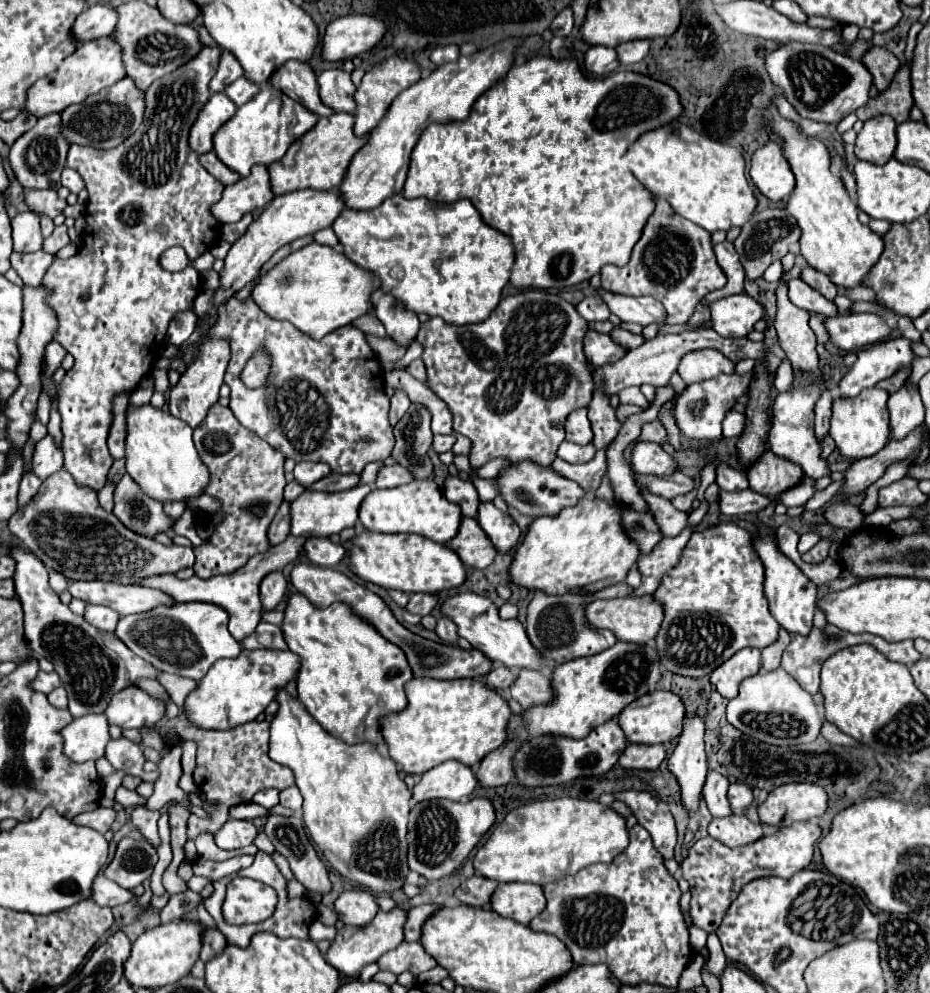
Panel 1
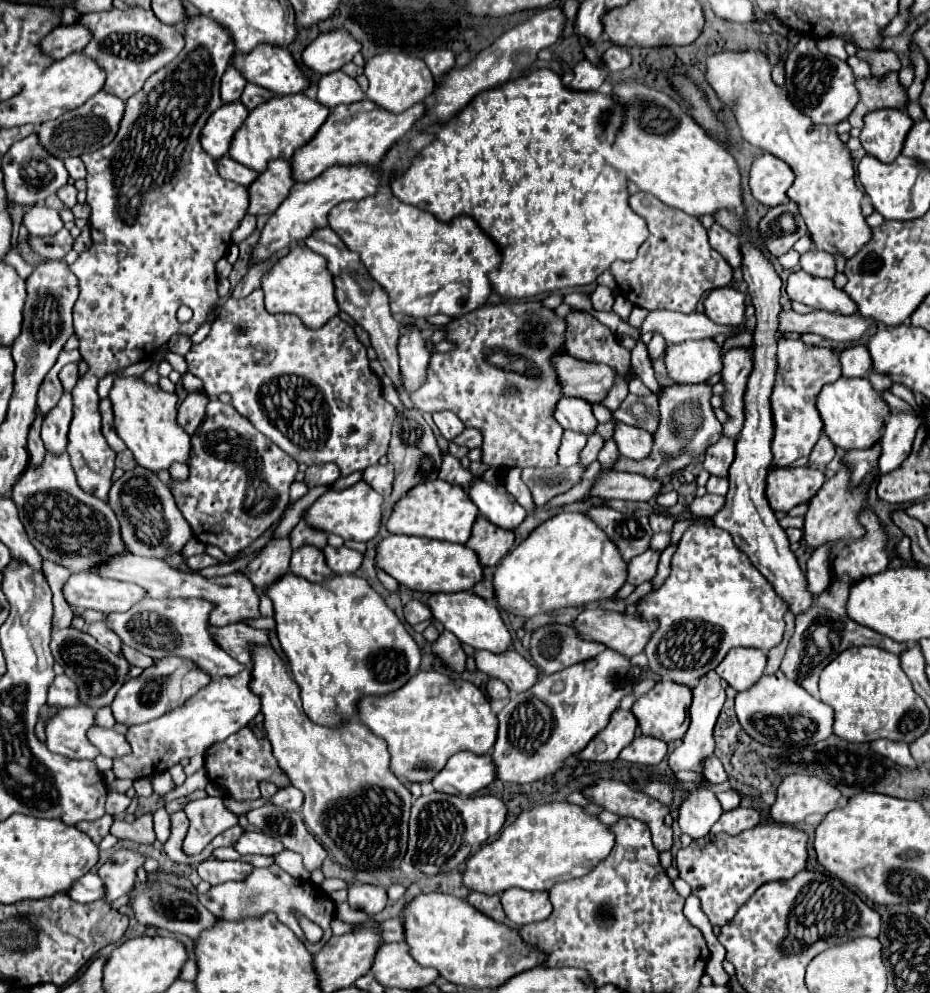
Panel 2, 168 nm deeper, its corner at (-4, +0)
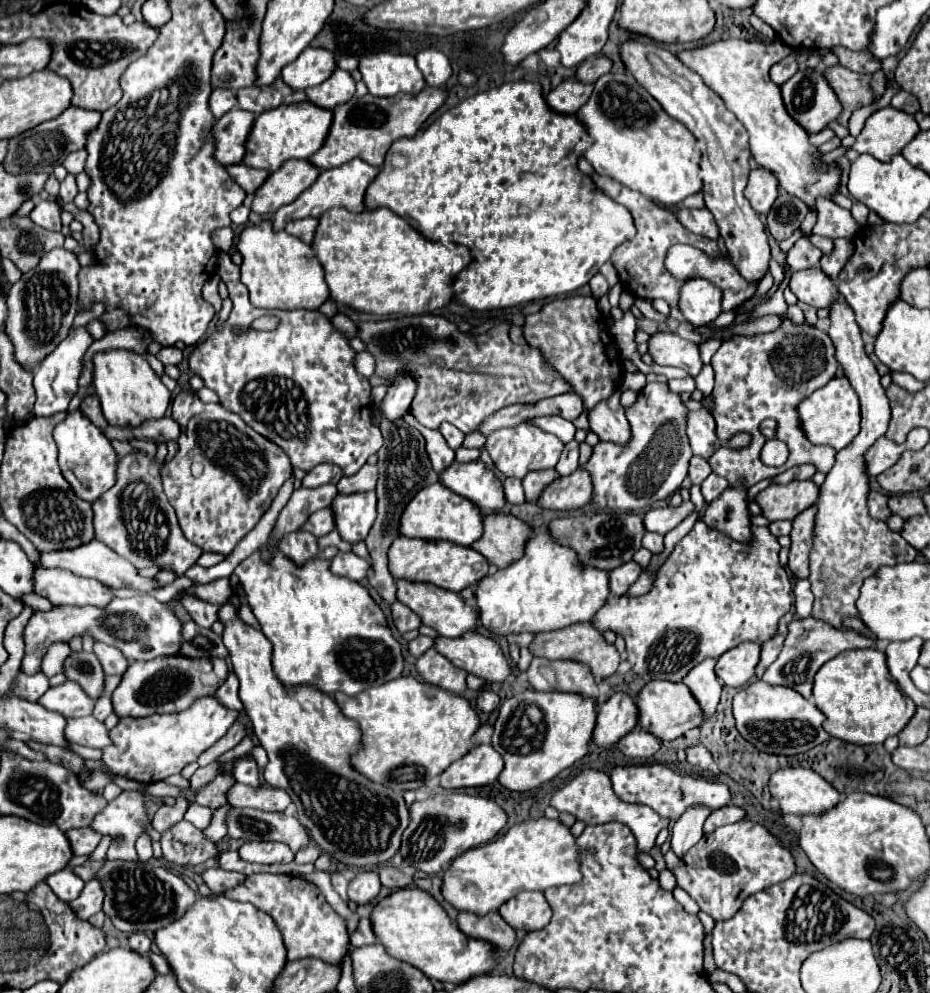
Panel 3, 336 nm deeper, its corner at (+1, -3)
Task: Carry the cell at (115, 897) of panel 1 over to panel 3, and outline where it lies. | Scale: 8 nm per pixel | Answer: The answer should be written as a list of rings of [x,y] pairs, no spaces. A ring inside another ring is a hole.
[[[66,868],[64,870],[58,870],[58,872],[50,874],[50,876],[46,876],[44,882],[52,888],[52,892],[62,902],[70,902],[72,898],[78,898],[80,890],[84,888],[84,882],[72,870],[66,870]]]

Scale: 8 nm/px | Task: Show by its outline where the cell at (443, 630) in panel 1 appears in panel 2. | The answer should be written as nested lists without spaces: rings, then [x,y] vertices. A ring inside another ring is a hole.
[[[443,631],[439,635],[439,639],[433,643],[433,653],[437,657],[441,657],[453,671],[463,671],[465,669],[465,651],[459,639],[455,639],[455,635],[451,631]]]

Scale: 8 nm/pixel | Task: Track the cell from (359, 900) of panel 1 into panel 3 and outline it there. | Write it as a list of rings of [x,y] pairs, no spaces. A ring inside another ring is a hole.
[[[358,872],[348,886],[348,898],[356,904],[368,904],[380,892],[380,878],[376,872]]]

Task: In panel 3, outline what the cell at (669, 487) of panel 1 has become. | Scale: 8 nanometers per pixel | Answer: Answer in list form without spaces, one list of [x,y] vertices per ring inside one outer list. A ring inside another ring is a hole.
[[[576,470],[570,476],[556,478],[548,484],[540,498],[536,500],[538,506],[548,510],[574,510],[586,506],[592,496],[592,482],[584,470]]]

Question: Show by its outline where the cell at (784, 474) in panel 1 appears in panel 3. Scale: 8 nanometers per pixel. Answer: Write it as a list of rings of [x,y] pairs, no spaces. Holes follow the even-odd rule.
[[[812,480],[790,482],[788,486],[768,486],[756,496],[762,516],[770,522],[794,520],[800,512],[814,506],[818,500],[818,486]]]

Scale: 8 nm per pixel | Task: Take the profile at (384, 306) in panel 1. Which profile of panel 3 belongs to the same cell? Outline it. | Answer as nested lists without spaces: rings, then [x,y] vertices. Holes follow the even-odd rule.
[[[400,374],[382,400],[382,412],[388,420],[398,420],[410,410],[412,390],[416,390],[416,386],[412,386],[412,378],[408,378],[408,374]]]

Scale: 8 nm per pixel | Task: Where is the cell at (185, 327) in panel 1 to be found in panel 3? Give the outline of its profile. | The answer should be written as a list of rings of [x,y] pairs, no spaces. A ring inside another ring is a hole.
[[[170,346],[170,348],[162,348],[158,354],[158,360],[166,366],[166,364],[180,364],[182,362],[182,350],[180,348],[174,348],[174,346]]]

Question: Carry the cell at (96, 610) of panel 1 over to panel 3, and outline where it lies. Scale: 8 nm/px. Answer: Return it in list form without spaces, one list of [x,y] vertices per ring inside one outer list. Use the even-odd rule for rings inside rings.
[[[94,644],[94,654],[98,656],[102,668],[104,668],[104,674],[118,674],[122,676],[128,668],[128,660],[112,646],[108,644]]]

